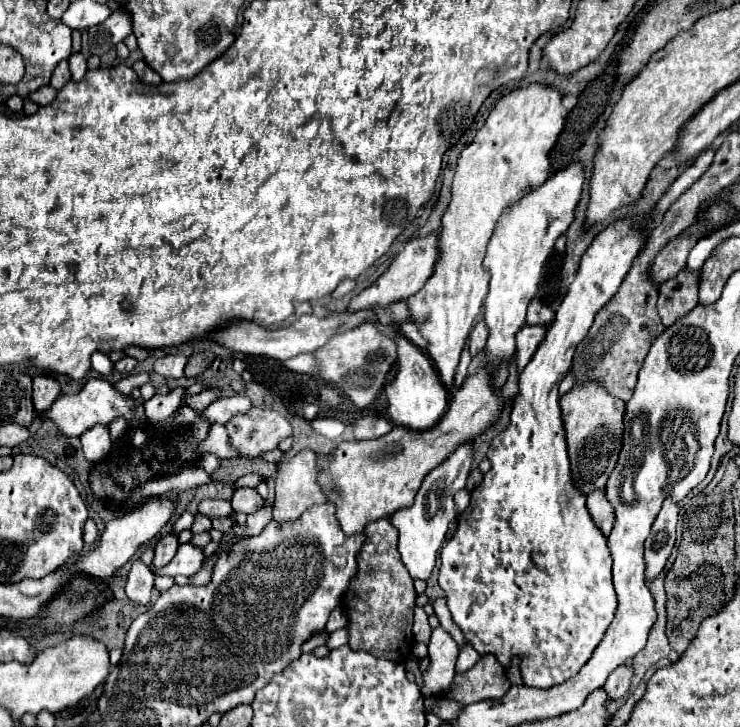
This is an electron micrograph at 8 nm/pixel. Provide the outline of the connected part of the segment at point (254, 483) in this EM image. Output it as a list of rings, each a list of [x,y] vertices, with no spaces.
[[[257,471],[256,473],[254,472],[244,475],[235,481],[234,488],[235,490],[237,490],[243,485],[247,485],[247,487],[251,488],[256,488],[262,480],[262,477],[264,476],[259,471]]]

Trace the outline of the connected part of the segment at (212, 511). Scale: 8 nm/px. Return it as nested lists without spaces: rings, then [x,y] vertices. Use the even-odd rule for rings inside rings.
[[[204,499],[200,503],[200,513],[210,519],[212,517],[234,517],[230,501],[222,501],[222,499]]]

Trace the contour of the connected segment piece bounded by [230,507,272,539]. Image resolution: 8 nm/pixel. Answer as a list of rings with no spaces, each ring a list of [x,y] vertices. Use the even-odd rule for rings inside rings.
[[[262,507],[262,509],[258,511],[258,515],[254,513],[252,517],[246,519],[246,527],[244,527],[244,529],[240,529],[238,525],[234,525],[230,533],[234,533],[238,539],[242,539],[244,535],[256,537],[256,535],[260,535],[262,529],[270,523],[270,519],[272,519],[272,507]]]

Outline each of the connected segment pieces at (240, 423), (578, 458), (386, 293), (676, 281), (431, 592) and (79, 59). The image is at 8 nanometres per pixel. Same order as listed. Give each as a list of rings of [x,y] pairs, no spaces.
[[[252,407],[244,415],[234,415],[224,423],[230,445],[246,461],[260,459],[262,453],[278,449],[278,443],[292,435],[292,425],[276,411]]]
[[[574,387],[568,395],[560,399],[562,423],[566,433],[570,471],[574,485],[584,493],[604,489],[608,475],[612,473],[618,453],[622,449],[622,417],[624,417],[624,401],[610,397],[602,387]]]
[[[432,233],[424,239],[412,239],[410,243],[404,245],[404,249],[396,255],[396,259],[392,261],[392,265],[386,269],[384,275],[380,275],[370,287],[366,287],[360,295],[352,297],[350,307],[348,309],[376,309],[376,307],[390,307],[390,303],[396,301],[406,301],[410,295],[414,295],[416,291],[420,291],[420,287],[426,283],[426,279],[432,273],[434,261],[438,259],[438,233]]]
[[[684,267],[674,279],[664,281],[658,287],[658,315],[664,327],[670,327],[676,319],[680,319],[698,305],[698,279],[700,269],[692,271]]]
[[[438,567],[432,571],[432,575],[430,575],[430,579],[428,579],[428,589],[426,589],[428,603],[434,603],[438,597],[444,597],[444,593],[442,593],[442,591],[440,591],[440,587],[438,587],[436,577],[438,577]]]
[[[74,53],[74,55],[68,59],[68,65],[70,65],[72,79],[82,79],[84,73],[88,71],[88,67],[86,67],[86,57],[84,57],[82,53]]]

